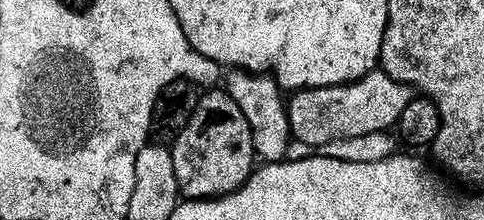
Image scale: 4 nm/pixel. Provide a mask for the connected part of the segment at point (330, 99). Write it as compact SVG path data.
M372 72L345 86L330 86L320 90L301 90L290 95L286 103L291 137L311 148L339 140L369 136L398 127L401 112L409 108L413 91L382 72Z

